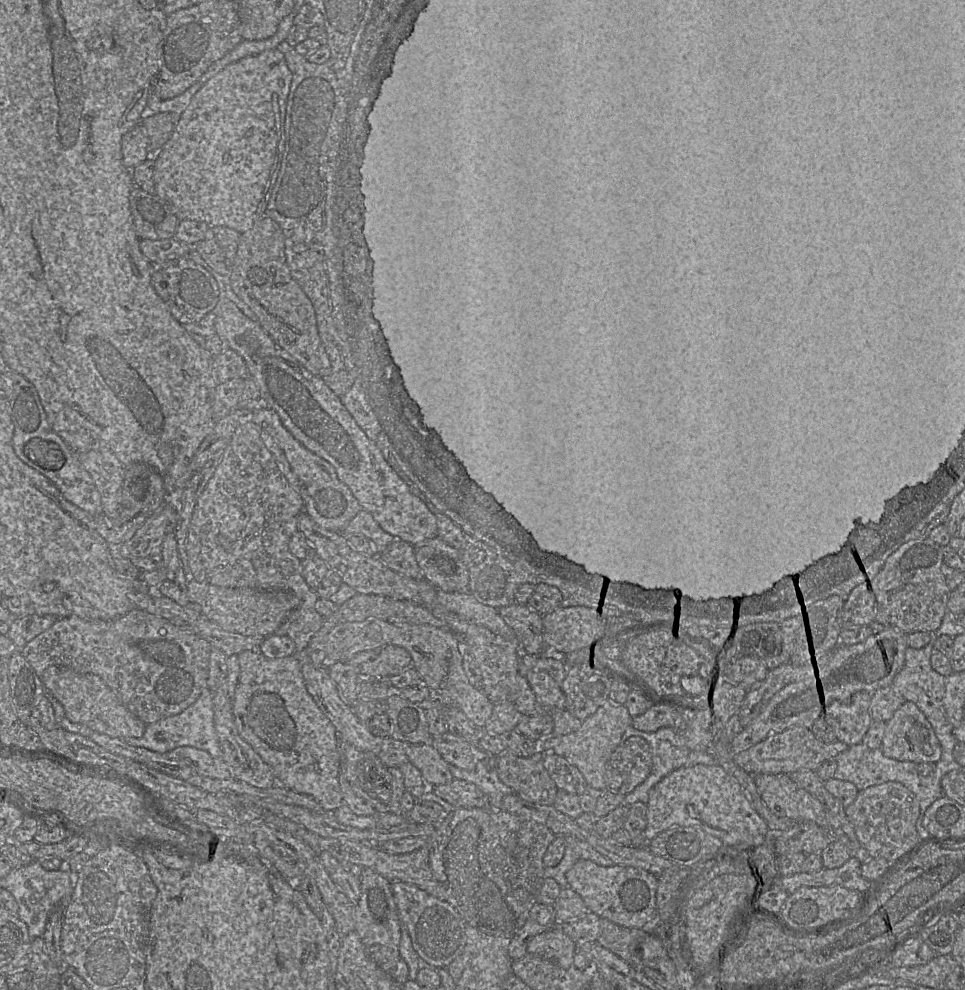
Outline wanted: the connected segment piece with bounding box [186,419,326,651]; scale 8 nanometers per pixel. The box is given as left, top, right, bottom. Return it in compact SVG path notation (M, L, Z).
M246 419L237 429L221 463L198 499L186 545L192 578L197 582L233 589L281 590L293 593L299 600L299 605L273 635L288 635L295 642L297 651L303 651L309 646L326 621L316 610L318 595L302 575L302 561L289 549L290 540L298 531L298 517L302 512L302 497L280 471L276 460L262 441L257 426Z

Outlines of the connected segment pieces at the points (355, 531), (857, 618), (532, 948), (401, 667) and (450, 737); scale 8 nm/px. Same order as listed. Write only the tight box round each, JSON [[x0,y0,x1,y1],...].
[[341,509,399,554],[840,585,876,630],[528,928,576,968],[359,646,413,678],[431,732,490,771]]

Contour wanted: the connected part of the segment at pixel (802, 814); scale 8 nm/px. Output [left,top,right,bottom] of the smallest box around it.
[754,774,828,829]

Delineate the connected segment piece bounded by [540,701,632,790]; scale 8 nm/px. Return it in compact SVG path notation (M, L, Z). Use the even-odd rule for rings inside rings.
M607 701L593 715L585 719L577 731L564 736L551 736L540 743L540 748L544 753L553 753L564 757L581 772L588 785L593 789L607 790L606 764L613 751L622 742L623 735L631 723L632 717L624 705Z

